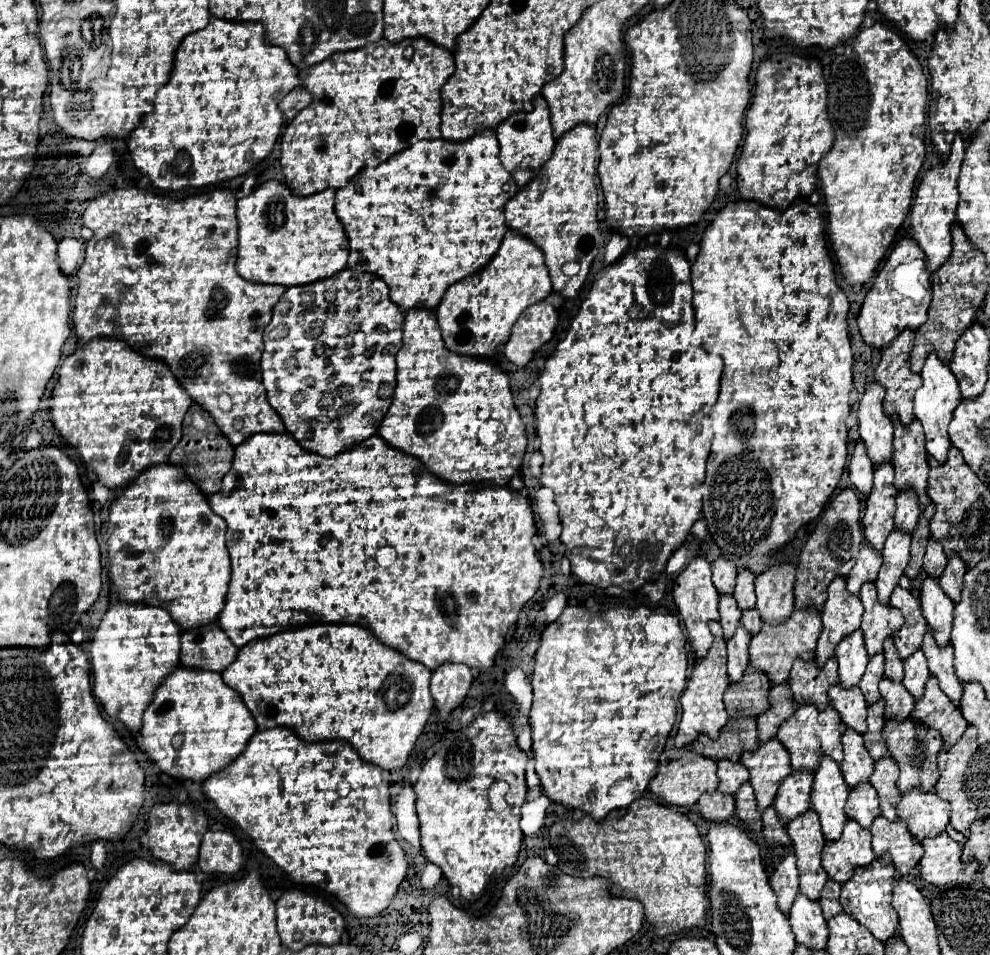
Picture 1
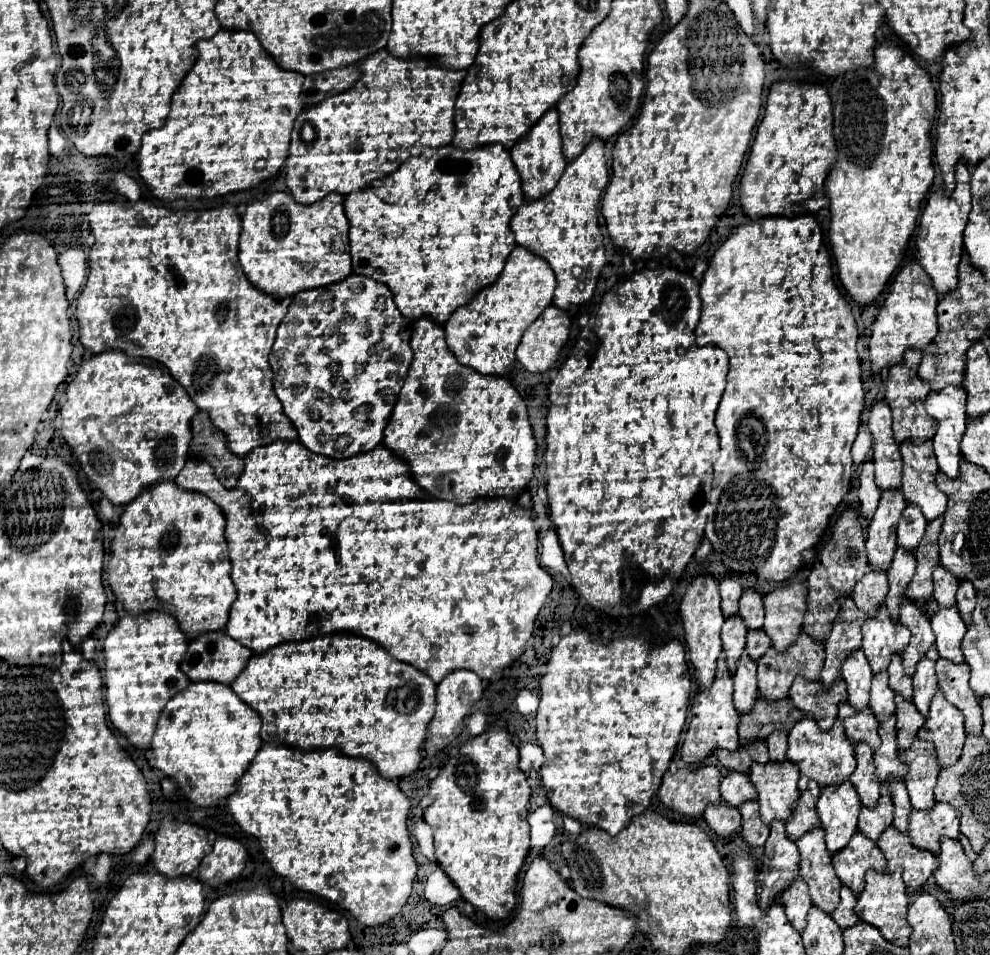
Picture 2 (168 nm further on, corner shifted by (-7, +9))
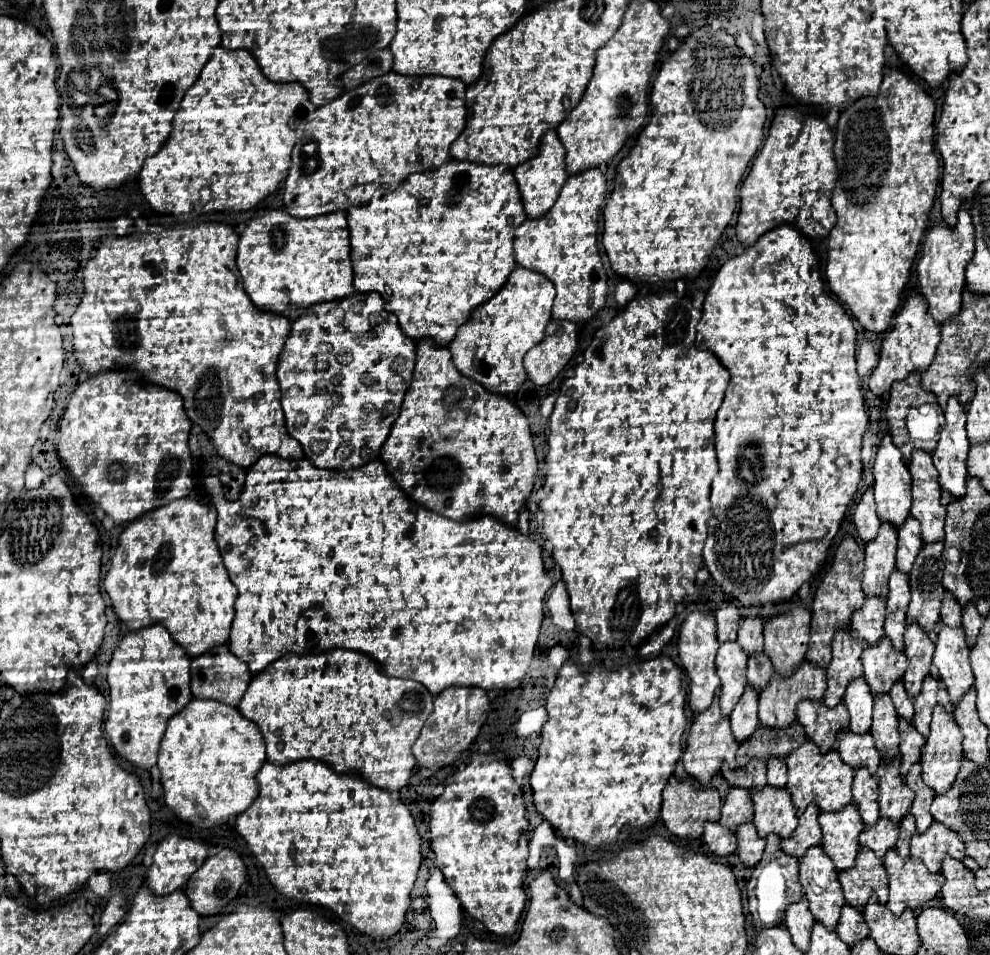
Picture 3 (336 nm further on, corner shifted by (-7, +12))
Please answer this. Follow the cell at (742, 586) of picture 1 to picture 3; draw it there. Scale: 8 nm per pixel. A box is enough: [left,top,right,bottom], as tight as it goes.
[738,619,762,655]

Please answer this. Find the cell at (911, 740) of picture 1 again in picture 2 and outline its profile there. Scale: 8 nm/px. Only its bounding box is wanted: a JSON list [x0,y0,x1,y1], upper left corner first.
[900,740,940,810]

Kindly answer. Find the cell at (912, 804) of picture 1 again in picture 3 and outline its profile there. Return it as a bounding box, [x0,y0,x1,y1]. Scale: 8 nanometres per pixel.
[910,821,966,873]

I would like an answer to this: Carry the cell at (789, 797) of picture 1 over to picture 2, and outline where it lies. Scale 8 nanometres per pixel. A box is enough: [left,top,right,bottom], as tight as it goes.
[786,782,820,840]

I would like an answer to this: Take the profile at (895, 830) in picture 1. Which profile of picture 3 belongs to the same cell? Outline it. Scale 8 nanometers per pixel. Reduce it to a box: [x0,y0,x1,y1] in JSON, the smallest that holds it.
[884,849,944,916]

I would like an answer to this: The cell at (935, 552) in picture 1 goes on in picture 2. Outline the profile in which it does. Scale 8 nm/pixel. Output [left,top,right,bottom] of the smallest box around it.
[932,564,958,606]

